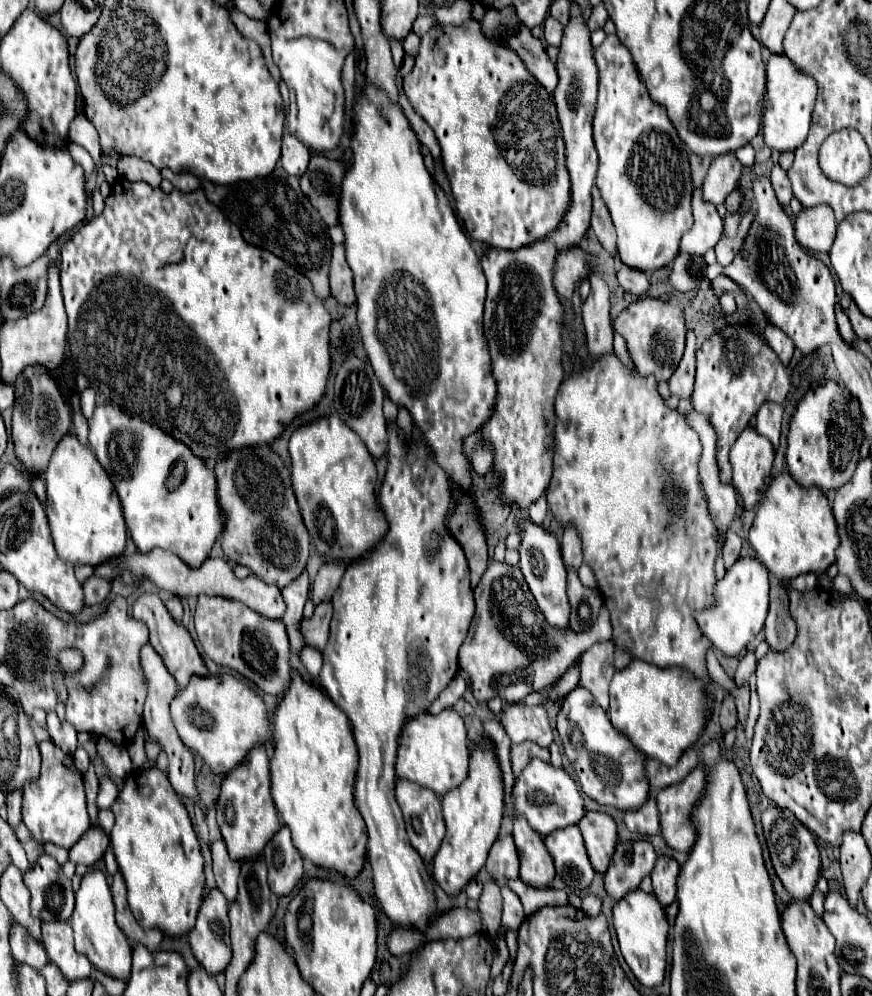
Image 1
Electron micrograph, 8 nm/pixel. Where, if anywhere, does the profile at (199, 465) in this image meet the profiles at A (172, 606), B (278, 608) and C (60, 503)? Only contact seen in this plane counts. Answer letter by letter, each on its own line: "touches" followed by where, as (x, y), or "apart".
A: apart
B: touches (174, 554)
C: touches (113, 487)

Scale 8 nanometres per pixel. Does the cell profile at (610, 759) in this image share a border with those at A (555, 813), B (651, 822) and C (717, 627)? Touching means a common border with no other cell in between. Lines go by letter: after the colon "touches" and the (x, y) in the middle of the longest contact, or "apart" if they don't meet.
A: touches (578, 785)
B: touches (644, 803)
C: apart

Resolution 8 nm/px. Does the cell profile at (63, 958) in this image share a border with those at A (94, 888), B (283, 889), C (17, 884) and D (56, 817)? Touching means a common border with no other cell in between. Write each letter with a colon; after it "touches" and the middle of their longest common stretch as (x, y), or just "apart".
A: touches (74, 945)
B: apart
C: touches (41, 931)
D: apart

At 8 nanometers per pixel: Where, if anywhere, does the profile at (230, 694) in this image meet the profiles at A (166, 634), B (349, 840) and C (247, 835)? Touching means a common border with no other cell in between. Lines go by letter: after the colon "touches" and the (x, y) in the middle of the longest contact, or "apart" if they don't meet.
A: touches (191, 678)
B: touches (273, 729)
C: touches (246, 756)

